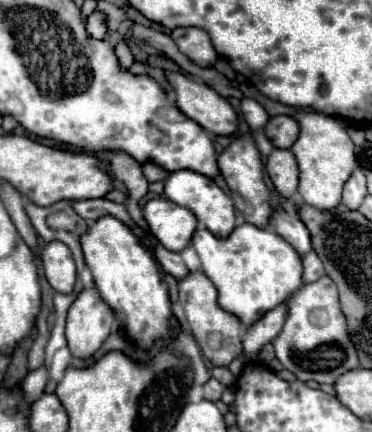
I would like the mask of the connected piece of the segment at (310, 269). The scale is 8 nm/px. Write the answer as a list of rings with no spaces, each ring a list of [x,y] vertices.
[[[311,250],[309,254],[305,254],[303,258],[303,278],[305,282],[315,282],[317,278],[325,276],[325,268],[323,262],[317,258],[317,252]]]

